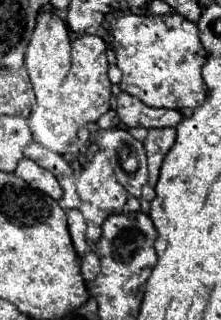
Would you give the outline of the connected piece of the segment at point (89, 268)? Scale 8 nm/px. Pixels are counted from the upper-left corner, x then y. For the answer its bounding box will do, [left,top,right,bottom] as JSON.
[79,251,99,281]

